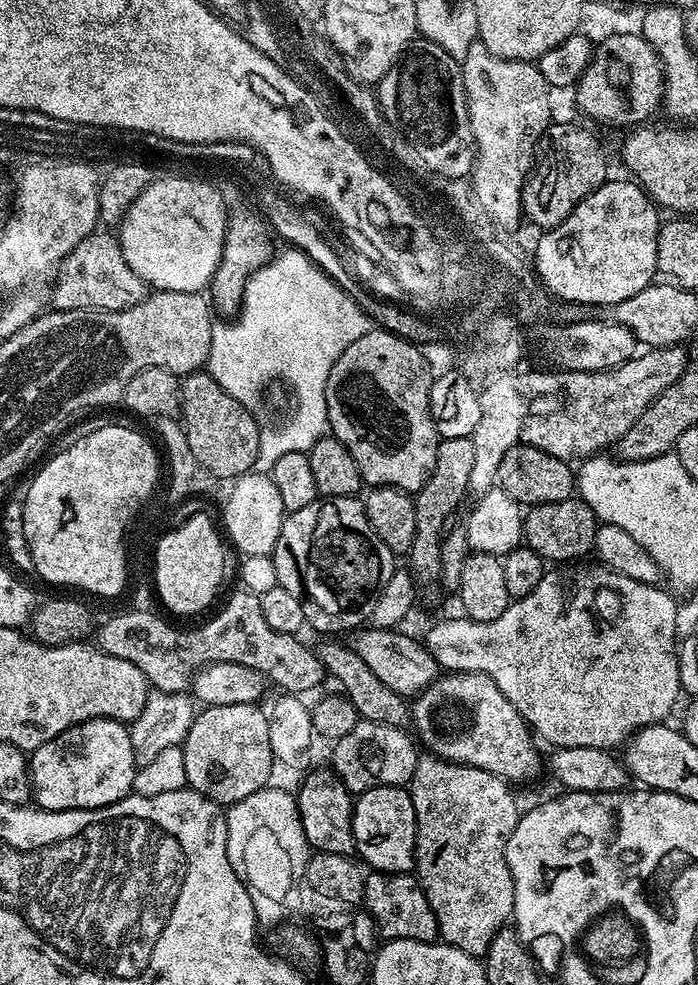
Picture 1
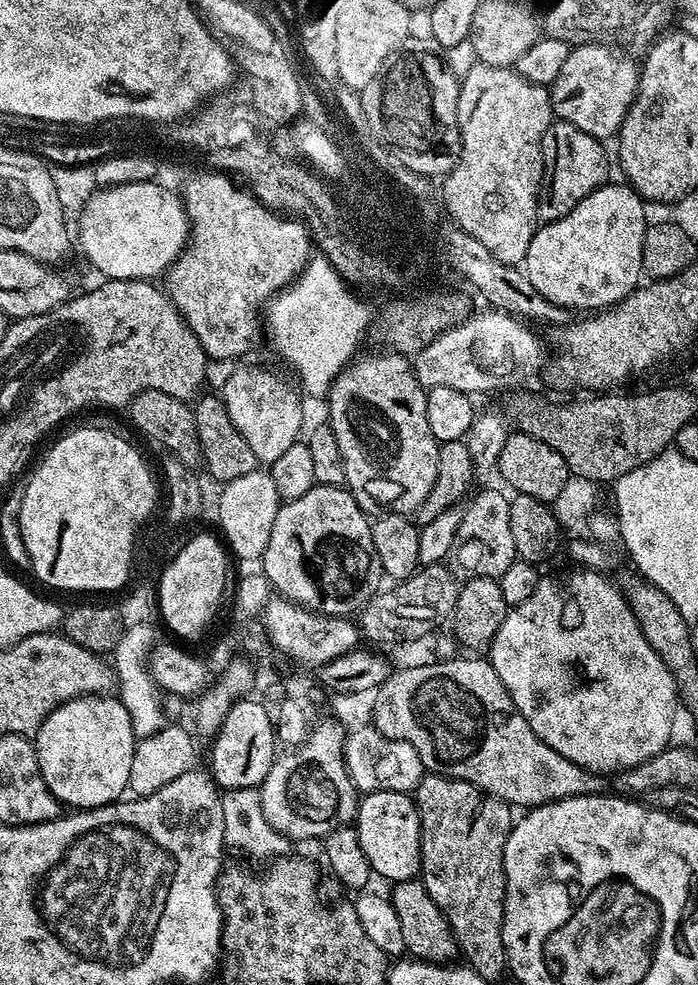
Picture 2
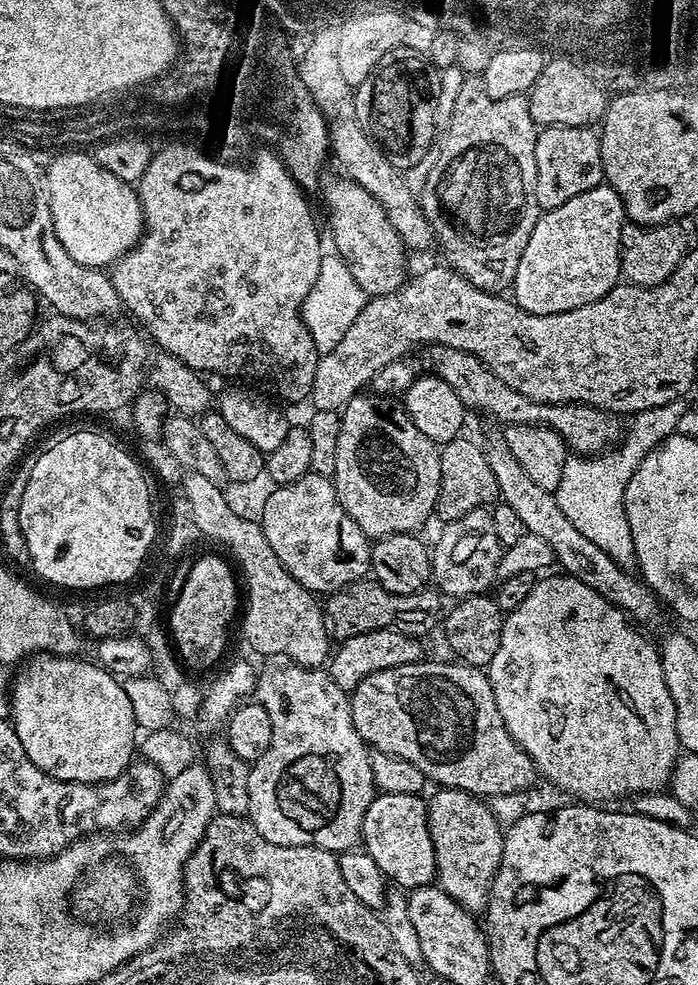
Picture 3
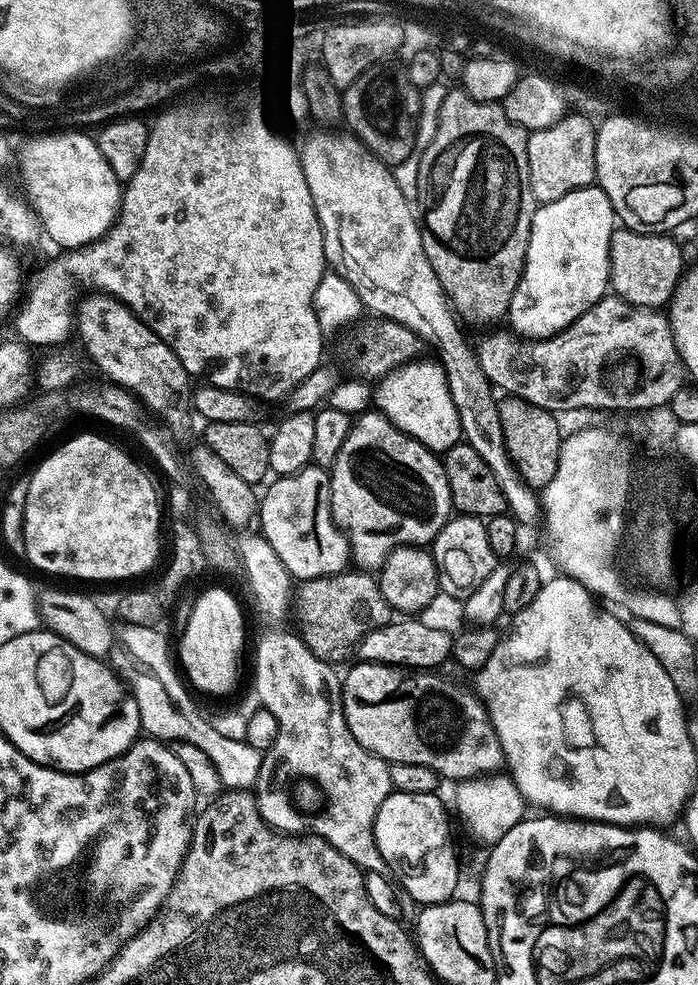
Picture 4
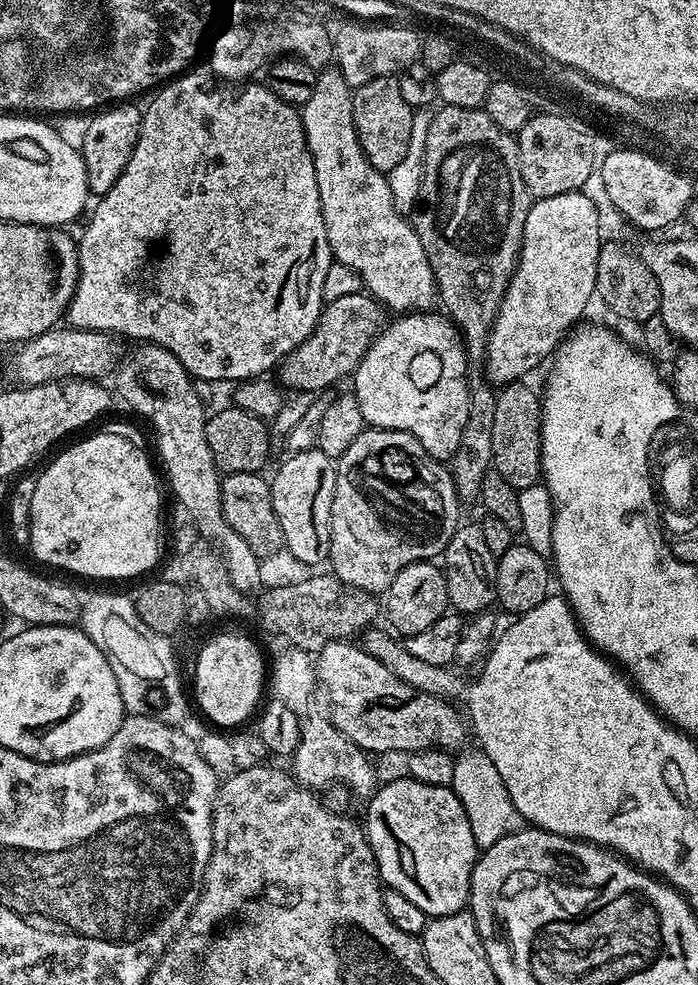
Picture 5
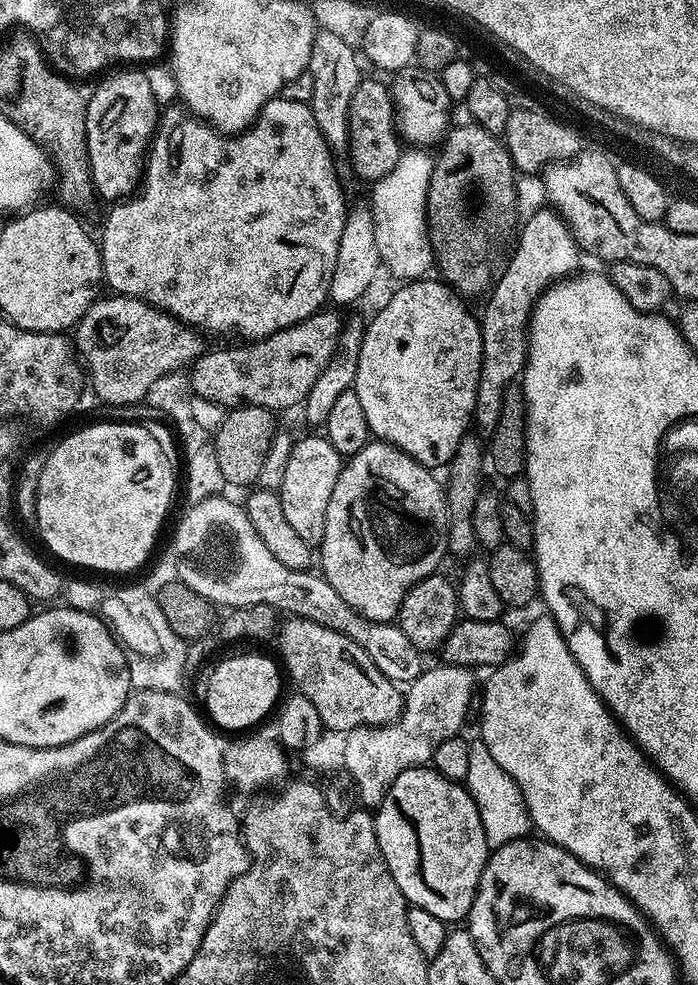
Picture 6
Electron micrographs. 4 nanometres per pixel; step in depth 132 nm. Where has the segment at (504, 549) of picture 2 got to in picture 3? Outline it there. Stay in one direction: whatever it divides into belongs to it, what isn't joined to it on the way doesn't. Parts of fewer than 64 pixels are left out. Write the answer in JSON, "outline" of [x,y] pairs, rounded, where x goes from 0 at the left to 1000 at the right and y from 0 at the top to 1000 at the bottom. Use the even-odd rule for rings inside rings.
{"outline":[[[686,516],[635,533],[619,562],[619,589],[638,606],[666,607],[698,602],[712,592],[719,557],[708,542],[708,526],[699,516]]]}

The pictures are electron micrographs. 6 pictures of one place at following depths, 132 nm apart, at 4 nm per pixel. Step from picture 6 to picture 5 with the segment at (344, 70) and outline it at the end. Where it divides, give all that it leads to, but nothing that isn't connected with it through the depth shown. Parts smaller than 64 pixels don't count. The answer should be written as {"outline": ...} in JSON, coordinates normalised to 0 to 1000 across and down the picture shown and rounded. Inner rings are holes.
{"outline":[[[464,69],[457,72],[453,79],[448,95],[444,102],[438,103],[428,111],[430,123],[436,126],[436,135],[438,136],[438,144],[444,152],[444,160],[450,164],[450,177],[456,181],[456,201],[461,205],[461,221],[467,225],[467,242],[476,251],[476,258],[483,268],[494,268],[501,270],[501,274],[507,274],[516,279],[517,289],[532,299],[544,306],[552,314],[560,315],[567,319],[606,319],[626,308],[625,283],[616,274],[616,266],[610,262],[610,254],[605,254],[605,246],[599,242],[595,231],[589,226],[566,211],[564,201],[562,200],[559,189],[556,188],[556,180],[549,175],[536,173],[536,169],[530,169],[530,164],[524,160],[524,156],[519,152],[519,148],[513,144],[513,136],[507,128],[507,112],[504,111],[504,88],[496,83],[496,79],[483,69]]]}

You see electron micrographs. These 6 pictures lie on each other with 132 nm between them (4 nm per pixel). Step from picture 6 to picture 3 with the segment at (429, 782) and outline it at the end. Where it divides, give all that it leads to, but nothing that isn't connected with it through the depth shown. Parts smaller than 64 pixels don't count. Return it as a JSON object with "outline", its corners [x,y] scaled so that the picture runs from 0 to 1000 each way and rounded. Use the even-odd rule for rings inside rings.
{"outline":[[[544,804],[530,814],[530,822],[524,822],[524,830],[519,842],[519,861],[542,875],[552,890],[563,898],[574,897],[579,904],[612,902],[625,893],[625,872],[622,871],[622,855],[619,854],[619,838],[613,835],[613,816],[606,807],[559,806]]]}

